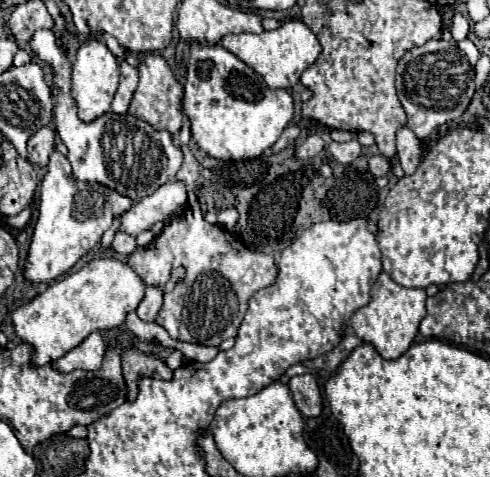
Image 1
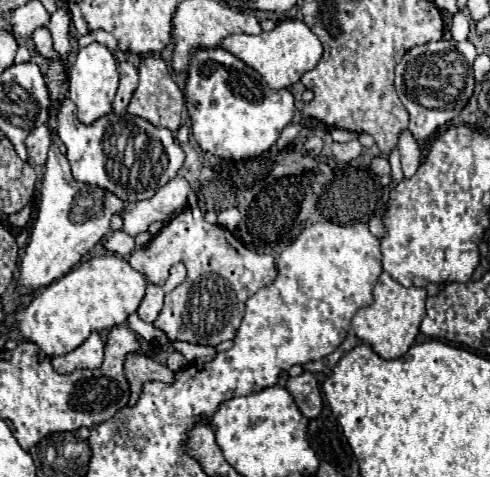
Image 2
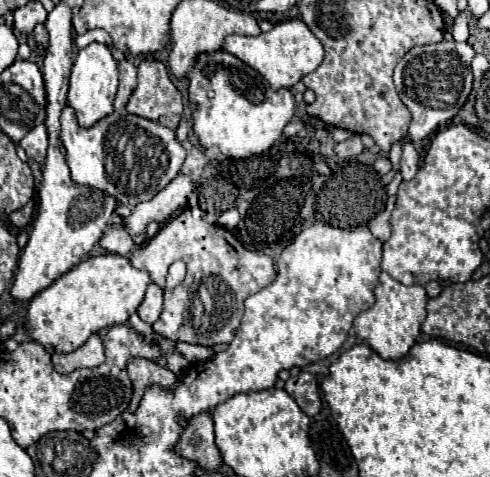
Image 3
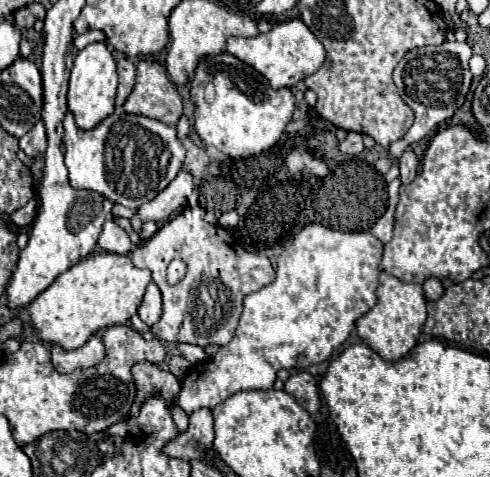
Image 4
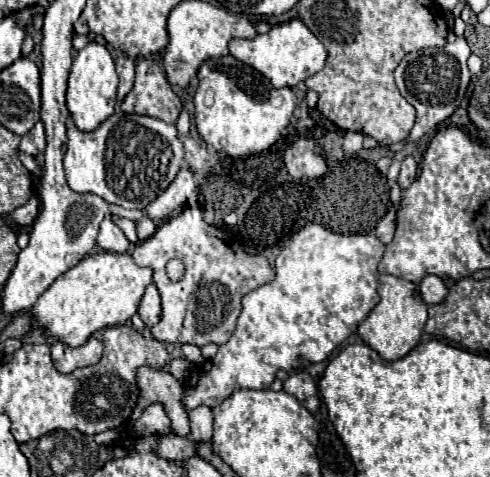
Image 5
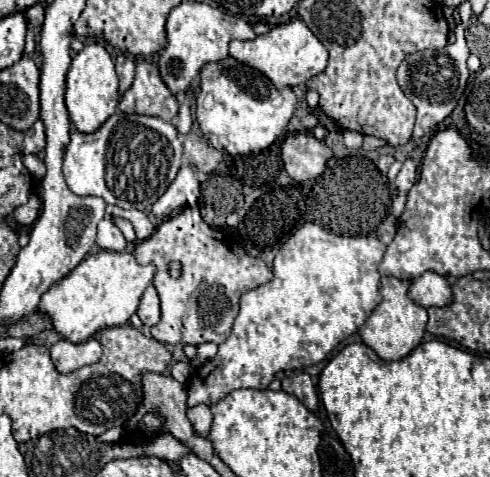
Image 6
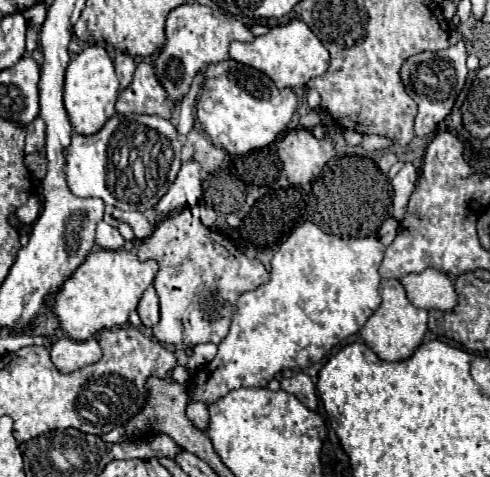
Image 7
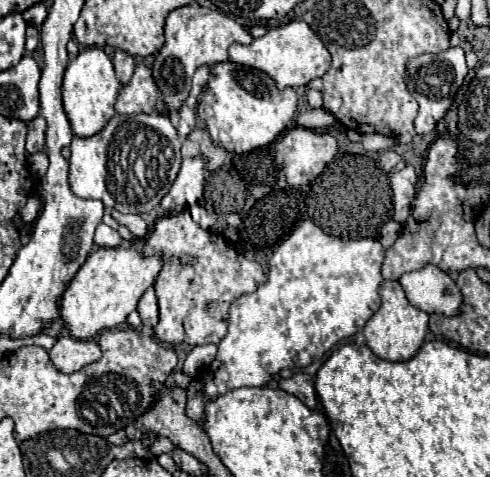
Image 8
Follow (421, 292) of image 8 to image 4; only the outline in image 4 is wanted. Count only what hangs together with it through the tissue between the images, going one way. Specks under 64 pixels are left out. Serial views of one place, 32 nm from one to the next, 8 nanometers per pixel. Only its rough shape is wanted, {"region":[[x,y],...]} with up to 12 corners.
{"region":[[426,280],[422,288],[428,300],[436,300],[444,292],[442,282]]}

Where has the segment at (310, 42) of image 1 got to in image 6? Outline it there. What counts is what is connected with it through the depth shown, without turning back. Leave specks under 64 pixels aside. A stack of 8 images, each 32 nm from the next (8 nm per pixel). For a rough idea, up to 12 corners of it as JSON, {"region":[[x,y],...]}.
{"region":[[298,18],[230,56],[294,88],[320,74],[328,50]]}

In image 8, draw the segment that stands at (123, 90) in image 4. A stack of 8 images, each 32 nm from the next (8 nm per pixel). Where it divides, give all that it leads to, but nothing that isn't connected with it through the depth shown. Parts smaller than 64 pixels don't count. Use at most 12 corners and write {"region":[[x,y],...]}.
{"region":[[122,50],[112,56],[120,84],[128,84],[134,58]]}

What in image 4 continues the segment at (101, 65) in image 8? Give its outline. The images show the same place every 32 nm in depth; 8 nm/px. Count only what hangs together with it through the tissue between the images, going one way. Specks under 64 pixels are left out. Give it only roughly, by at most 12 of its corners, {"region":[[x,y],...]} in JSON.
{"region":[[106,44],[78,52],[68,108],[94,128],[114,112],[116,62]]}

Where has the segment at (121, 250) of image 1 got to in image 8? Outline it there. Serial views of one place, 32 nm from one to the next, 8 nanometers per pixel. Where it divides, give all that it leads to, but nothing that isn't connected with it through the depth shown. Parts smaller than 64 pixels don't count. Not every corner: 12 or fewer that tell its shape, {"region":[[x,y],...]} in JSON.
{"region":[[100,222],[94,242],[102,248],[116,248],[122,238],[114,228]]}

